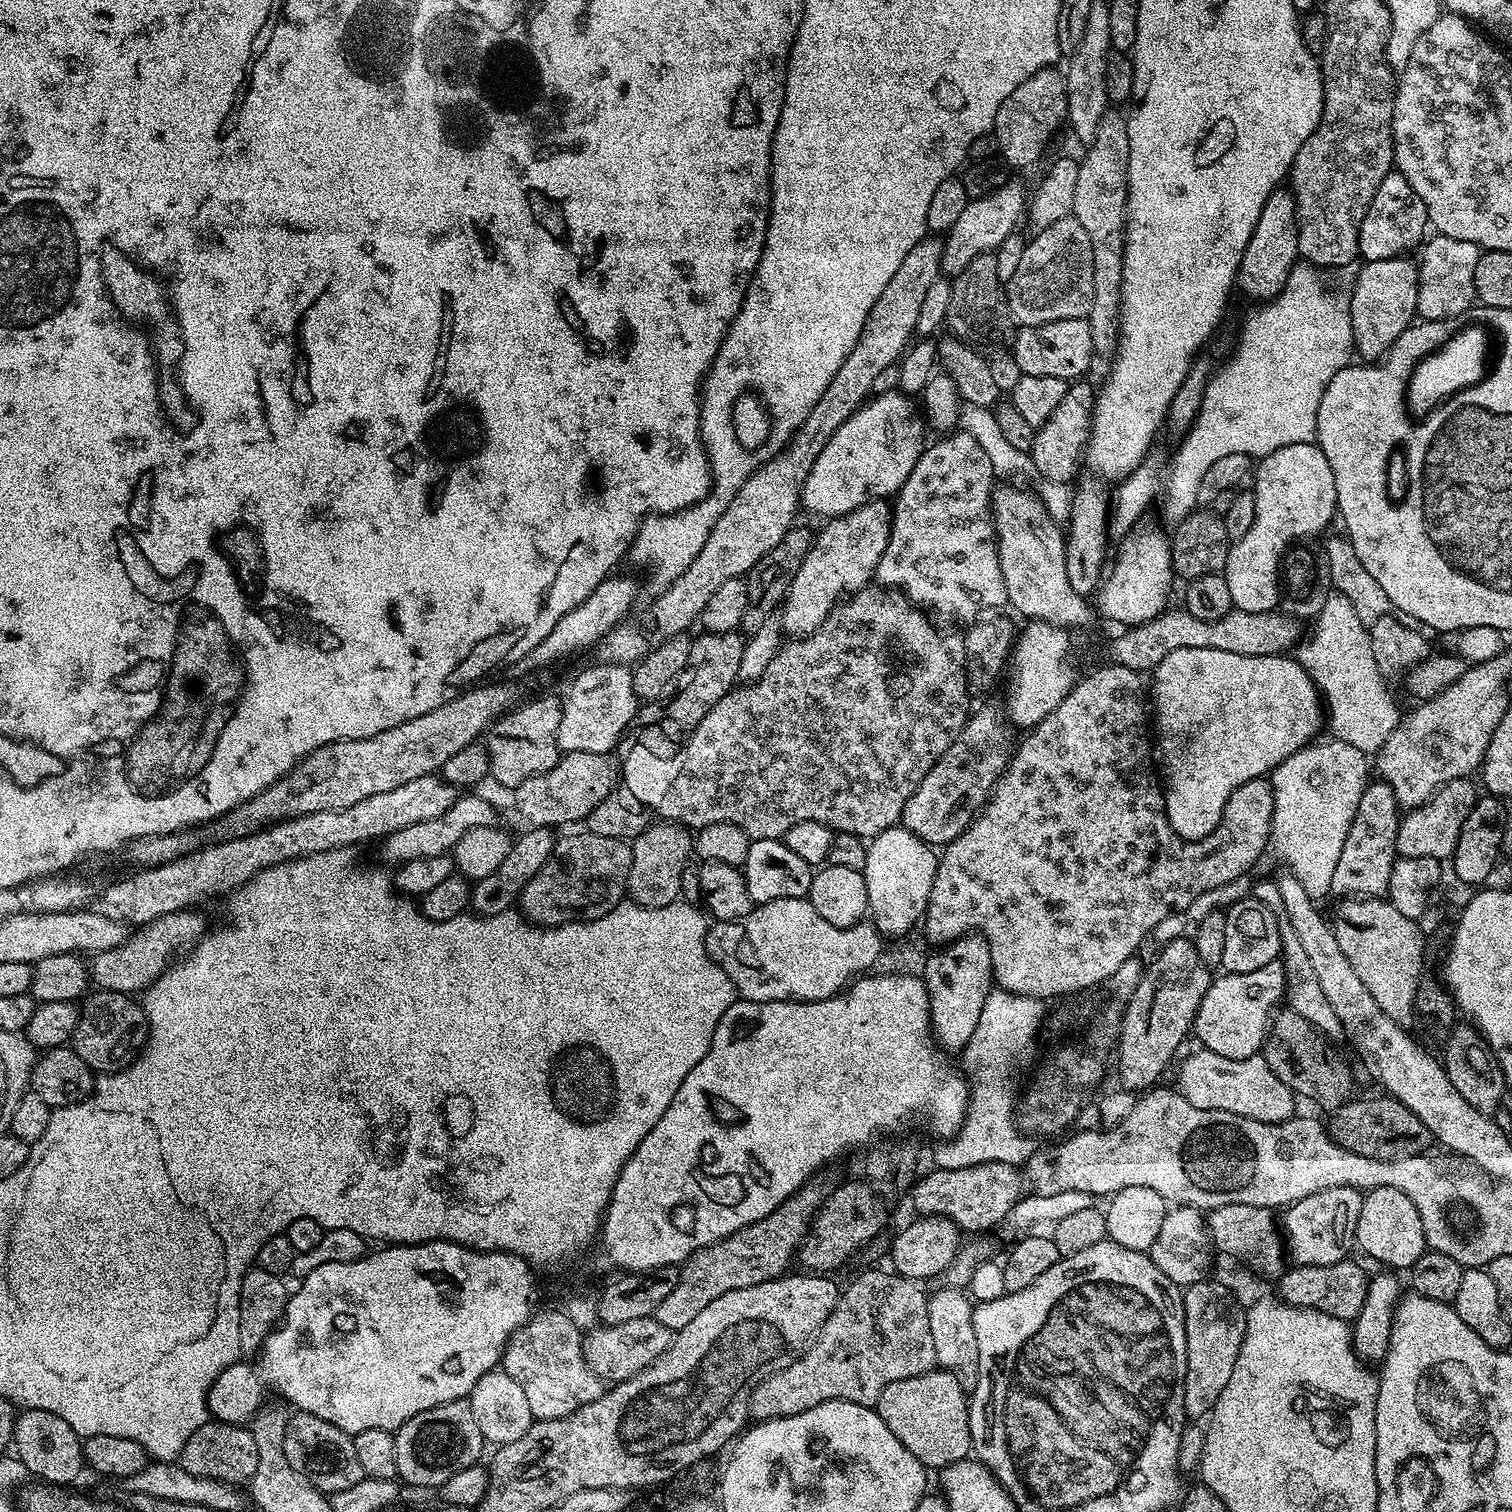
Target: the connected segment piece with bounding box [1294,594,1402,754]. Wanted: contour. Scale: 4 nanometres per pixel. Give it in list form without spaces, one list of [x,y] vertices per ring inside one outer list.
[[[1331,594],[1326,598],[1326,604],[1320,613],[1314,617],[1312,633],[1305,635],[1301,639],[1294,652],[1296,659],[1310,674],[1320,690],[1323,707],[1326,709],[1326,724],[1332,727],[1331,735],[1337,740],[1348,742],[1356,746],[1367,754],[1379,753],[1380,747],[1394,734],[1394,730],[1400,724],[1402,711],[1396,705],[1396,700],[1392,697],[1392,692],[1388,689],[1389,681],[1378,670],[1378,666],[1373,662],[1371,655],[1356,656],[1356,636],[1365,635],[1366,625],[1359,620],[1357,611],[1354,610],[1353,603],[1344,596]]]

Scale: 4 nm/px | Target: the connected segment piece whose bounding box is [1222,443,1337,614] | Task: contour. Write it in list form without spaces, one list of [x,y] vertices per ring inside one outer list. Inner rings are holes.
[[[1295,444],[1294,446],[1282,446],[1282,450],[1274,450],[1268,456],[1263,457],[1255,465],[1254,491],[1254,526],[1246,534],[1246,538],[1235,541],[1229,547],[1226,566],[1222,575],[1226,578],[1226,586],[1230,586],[1230,598],[1235,610],[1246,610],[1250,614],[1262,614],[1273,611],[1280,600],[1282,591],[1282,561],[1285,553],[1297,542],[1304,542],[1307,536],[1316,536],[1328,523],[1336,511],[1336,487],[1334,486],[1334,470],[1330,470],[1330,462],[1326,462],[1326,454],[1322,454],[1320,445]]]

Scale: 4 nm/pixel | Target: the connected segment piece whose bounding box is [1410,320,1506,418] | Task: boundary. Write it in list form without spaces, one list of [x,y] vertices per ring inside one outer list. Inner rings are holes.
[[[1464,320],[1464,326],[1460,330],[1448,332],[1448,336],[1444,336],[1444,340],[1432,348],[1434,358],[1414,368],[1412,372],[1410,414],[1419,418],[1426,410],[1438,410],[1442,406],[1442,400],[1450,400],[1450,390],[1482,382],[1482,374],[1494,372],[1490,353],[1498,348],[1504,338],[1504,332],[1500,332],[1496,324],[1488,324],[1488,320]]]

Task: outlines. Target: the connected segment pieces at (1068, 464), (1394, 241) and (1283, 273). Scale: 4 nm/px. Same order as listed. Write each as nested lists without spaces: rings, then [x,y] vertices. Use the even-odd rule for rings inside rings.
[[[1080,378],[1069,383],[1062,403],[1050,414],[1050,418],[1034,434],[1034,446],[1031,450],[1032,467],[1041,481],[1049,484],[1073,483],[1072,479],[1079,474],[1086,460],[1088,436],[1092,433],[1092,411],[1096,405],[1095,387],[1087,384],[1087,379]]]
[[[1390,171],[1386,178],[1382,178],[1382,186],[1374,190],[1374,202],[1370,202],[1366,218],[1362,218],[1358,234],[1359,255],[1364,256],[1365,261],[1370,261],[1411,253],[1411,248],[1421,247],[1425,239],[1424,231],[1429,231],[1429,228],[1428,211],[1422,198],[1414,194],[1414,186],[1410,186],[1410,182],[1406,182],[1400,172]]]
[[[1287,187],[1275,188],[1262,206],[1258,226],[1242,254],[1240,273],[1236,275],[1239,291],[1244,291],[1252,302],[1267,302],[1276,299],[1276,295],[1286,286],[1290,270],[1298,263],[1298,222],[1296,221],[1296,203]]]

